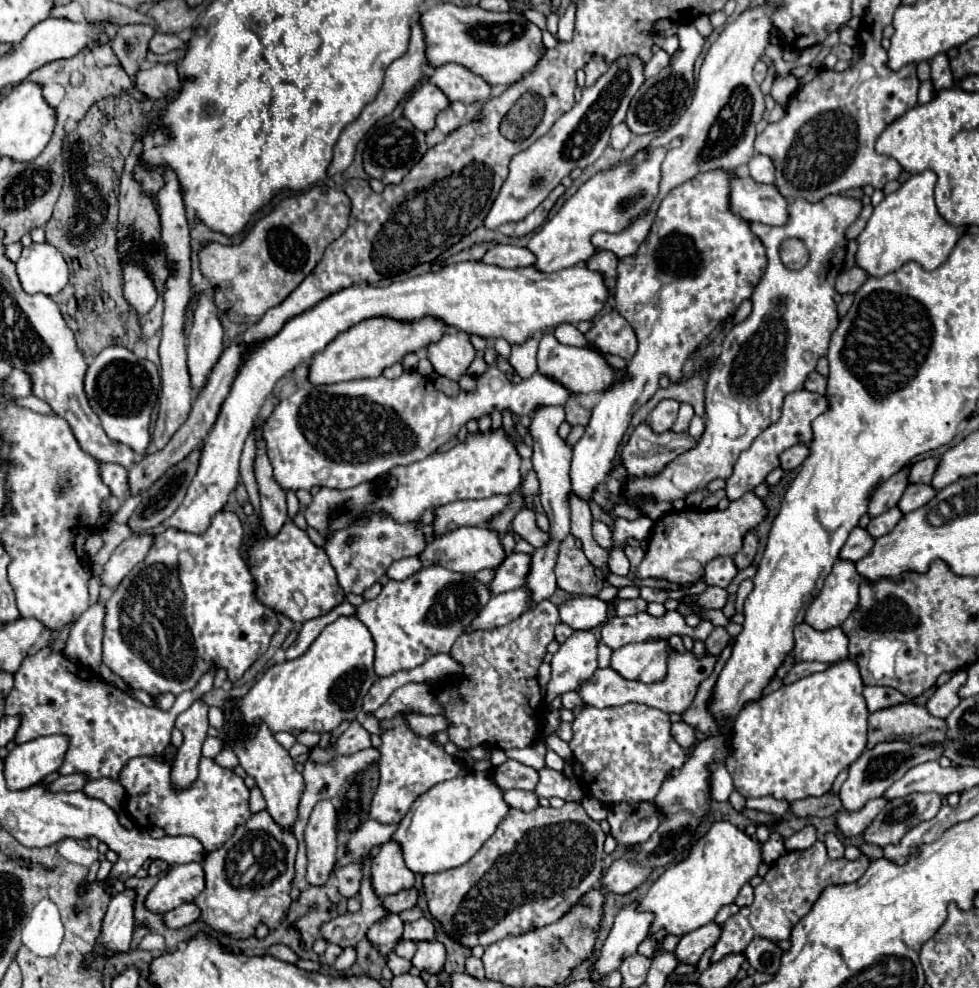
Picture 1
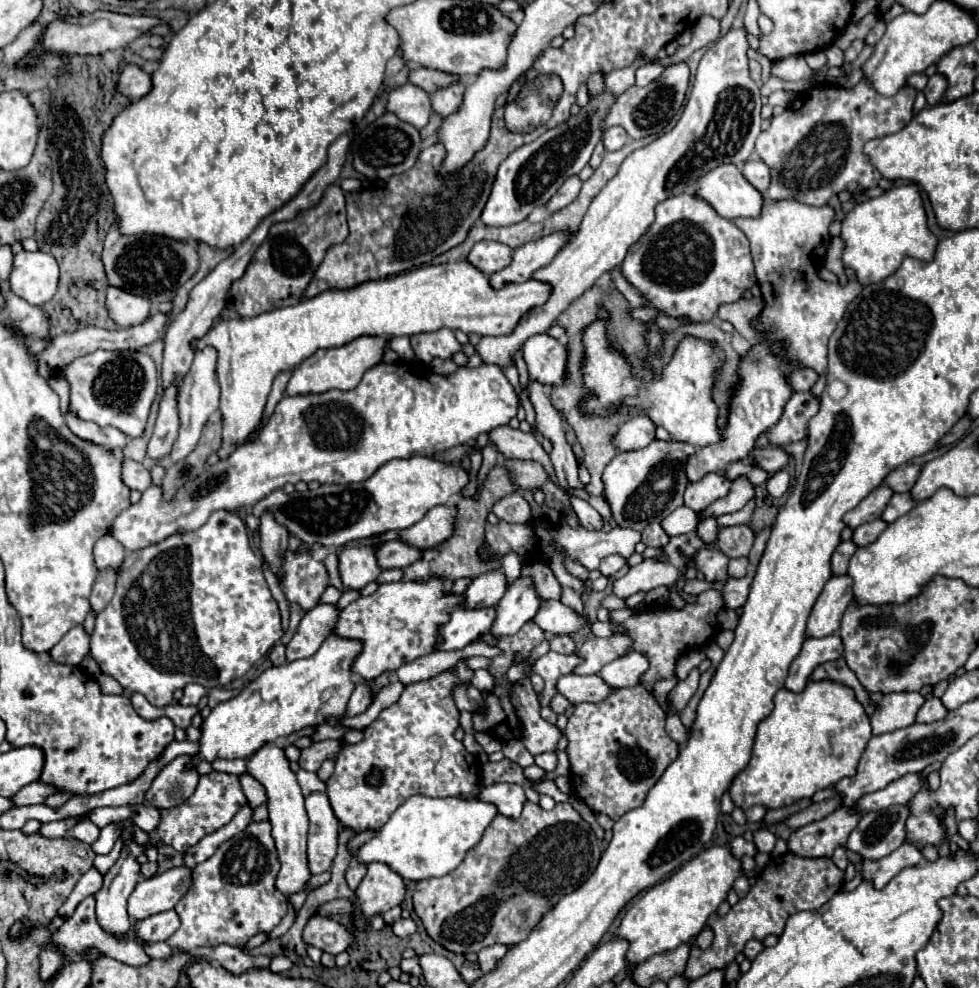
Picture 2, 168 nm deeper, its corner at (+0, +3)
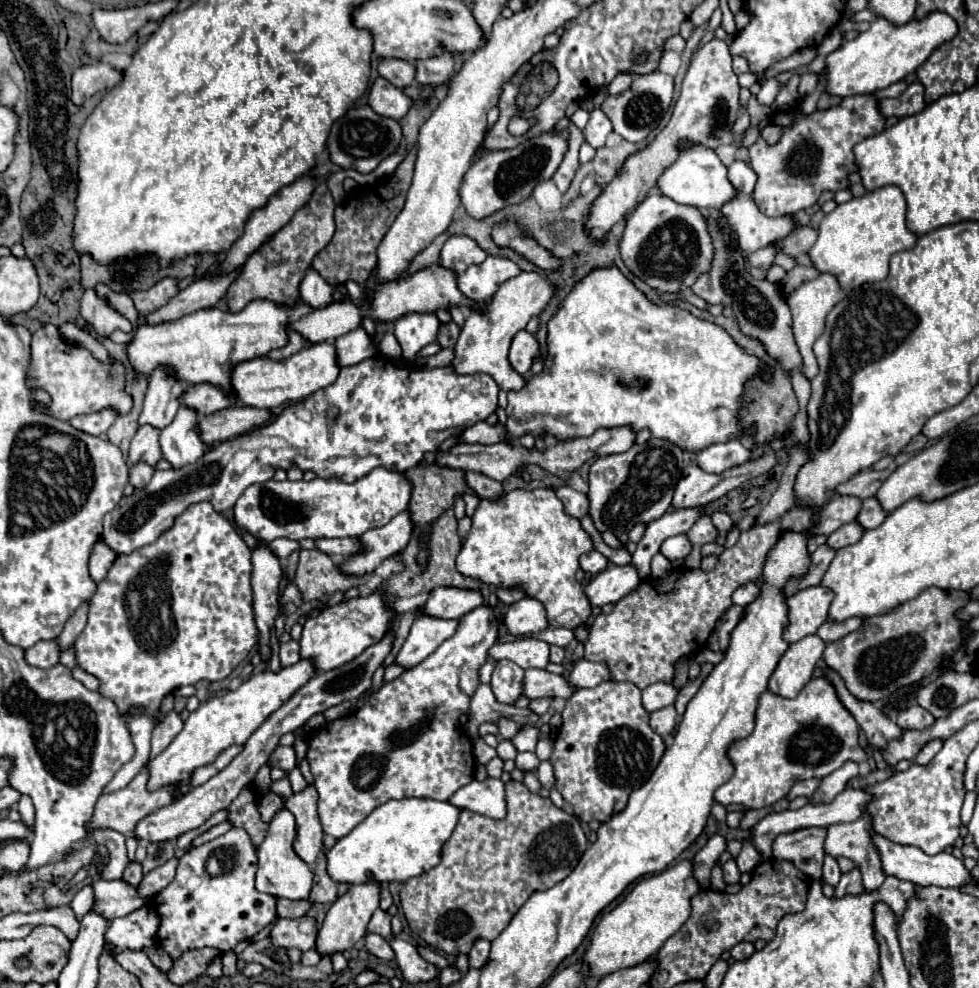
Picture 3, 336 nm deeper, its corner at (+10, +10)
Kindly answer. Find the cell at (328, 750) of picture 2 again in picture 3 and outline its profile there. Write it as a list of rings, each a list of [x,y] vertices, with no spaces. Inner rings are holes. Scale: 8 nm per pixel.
[[[276,746],[274,752],[268,756],[268,766],[270,768],[280,768],[284,772],[290,772],[296,766],[296,754],[292,746]]]

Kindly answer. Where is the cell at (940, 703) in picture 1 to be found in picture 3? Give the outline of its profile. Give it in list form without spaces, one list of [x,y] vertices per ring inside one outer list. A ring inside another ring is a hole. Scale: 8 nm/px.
[[[910,704],[902,712],[898,712],[896,724],[902,730],[926,730],[934,724],[934,716],[930,716],[930,712],[926,712],[922,706]]]

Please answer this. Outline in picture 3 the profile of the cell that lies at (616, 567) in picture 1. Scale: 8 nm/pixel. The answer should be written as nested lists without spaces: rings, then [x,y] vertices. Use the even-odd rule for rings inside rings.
[[[592,550],[592,552],[580,556],[580,568],[582,568],[584,572],[598,574],[598,572],[602,572],[606,566],[608,566],[608,560],[606,560],[606,556],[600,554],[598,550]]]

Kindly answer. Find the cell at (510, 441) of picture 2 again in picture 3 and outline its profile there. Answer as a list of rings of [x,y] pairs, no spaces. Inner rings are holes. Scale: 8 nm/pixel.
[[[478,422],[470,428],[466,428],[460,436],[458,442],[468,442],[468,444],[496,444],[502,442],[502,424],[486,424]]]

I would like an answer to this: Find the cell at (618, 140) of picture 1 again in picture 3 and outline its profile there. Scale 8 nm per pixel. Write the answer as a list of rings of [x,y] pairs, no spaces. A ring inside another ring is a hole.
[[[596,94],[592,98],[592,104],[594,104],[594,110],[590,112],[590,120],[584,128],[584,138],[590,146],[594,148],[600,148],[604,146],[606,142],[606,136],[612,132],[612,124],[608,120],[608,116],[602,112],[602,102],[606,100],[606,94]]]

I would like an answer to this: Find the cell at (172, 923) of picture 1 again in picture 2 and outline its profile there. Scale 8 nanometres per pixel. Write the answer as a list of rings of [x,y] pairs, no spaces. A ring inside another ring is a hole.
[[[174,909],[164,911],[164,913],[156,913],[148,919],[138,921],[136,925],[136,933],[140,935],[140,939],[148,941],[148,943],[156,943],[156,941],[166,941],[172,937],[172,933],[180,927],[180,917]]]

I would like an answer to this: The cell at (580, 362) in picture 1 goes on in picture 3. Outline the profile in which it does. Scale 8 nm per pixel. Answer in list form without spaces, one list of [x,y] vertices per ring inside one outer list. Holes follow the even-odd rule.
[[[520,330],[514,340],[512,340],[512,346],[510,346],[510,354],[508,354],[508,360],[512,364],[512,368],[518,372],[518,374],[526,374],[530,370],[530,364],[532,364],[532,358],[538,354],[538,340],[534,338],[534,334],[528,334],[526,330]]]

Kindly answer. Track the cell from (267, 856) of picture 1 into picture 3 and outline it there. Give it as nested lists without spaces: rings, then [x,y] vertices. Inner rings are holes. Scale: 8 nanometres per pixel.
[[[242,828],[186,852],[176,868],[174,880],[152,898],[152,908],[160,918],[158,944],[172,960],[196,948],[216,948],[232,952],[238,942],[258,934],[276,918],[276,898],[254,888],[258,868],[256,848]]]

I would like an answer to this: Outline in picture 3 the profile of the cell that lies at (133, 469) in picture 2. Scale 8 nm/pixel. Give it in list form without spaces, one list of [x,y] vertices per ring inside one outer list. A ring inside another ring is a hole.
[[[136,464],[130,468],[130,484],[134,488],[144,488],[154,474],[154,468],[148,464]]]

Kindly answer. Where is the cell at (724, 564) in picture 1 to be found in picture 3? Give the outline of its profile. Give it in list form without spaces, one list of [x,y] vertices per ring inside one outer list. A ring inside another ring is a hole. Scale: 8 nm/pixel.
[[[682,534],[682,536],[672,536],[672,538],[668,538],[668,540],[662,544],[660,552],[662,552],[670,562],[674,562],[674,560],[684,560],[684,558],[690,554],[690,540],[686,540],[686,534]]]

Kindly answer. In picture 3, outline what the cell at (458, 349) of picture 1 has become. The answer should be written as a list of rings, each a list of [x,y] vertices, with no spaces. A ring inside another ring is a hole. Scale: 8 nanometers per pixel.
[[[408,312],[394,322],[394,334],[404,350],[406,360],[416,360],[418,350],[436,340],[440,320],[436,314]]]

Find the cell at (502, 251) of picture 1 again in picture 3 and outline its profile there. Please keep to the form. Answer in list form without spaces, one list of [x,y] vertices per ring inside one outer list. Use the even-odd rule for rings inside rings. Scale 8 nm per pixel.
[[[450,236],[440,252],[440,264],[452,272],[464,272],[472,264],[482,264],[486,260],[486,252],[474,244],[474,240],[466,240],[466,236]]]

